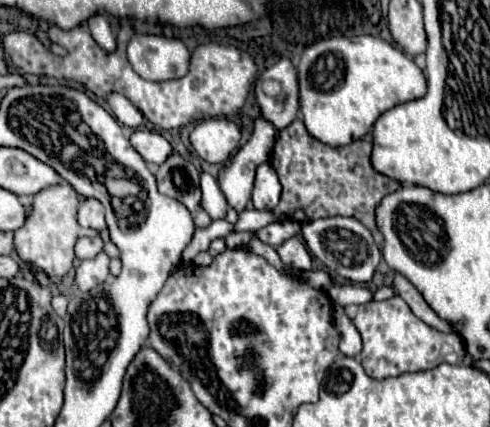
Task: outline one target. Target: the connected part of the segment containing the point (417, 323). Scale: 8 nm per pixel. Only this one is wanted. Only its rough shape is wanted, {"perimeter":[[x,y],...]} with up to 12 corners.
{"perimeter":[[401,296],[359,306],[371,378],[461,364],[457,334],[417,318]]}

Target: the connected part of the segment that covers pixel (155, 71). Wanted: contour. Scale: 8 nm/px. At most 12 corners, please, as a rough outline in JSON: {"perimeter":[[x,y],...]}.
{"perimeter":[[137,34],[127,46],[145,80],[187,74],[179,38]]}

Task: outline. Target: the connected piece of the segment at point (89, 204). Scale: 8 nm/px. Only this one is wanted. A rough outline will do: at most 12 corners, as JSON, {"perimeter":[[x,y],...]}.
{"perimeter":[[95,198],[81,202],[77,220],[83,228],[107,228],[105,208]]}

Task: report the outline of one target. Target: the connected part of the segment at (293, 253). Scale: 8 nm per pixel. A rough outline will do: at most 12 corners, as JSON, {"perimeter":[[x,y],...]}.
{"perimeter":[[299,236],[275,250],[285,266],[311,270],[311,254]]}

